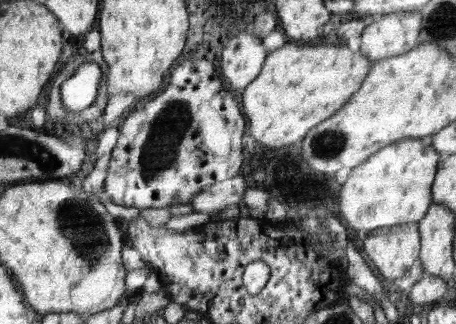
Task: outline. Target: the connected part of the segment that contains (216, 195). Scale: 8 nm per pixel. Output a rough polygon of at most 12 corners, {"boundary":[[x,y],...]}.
{"boundary":[[247,178],[206,187],[191,201],[197,213],[218,214],[243,203]]}

